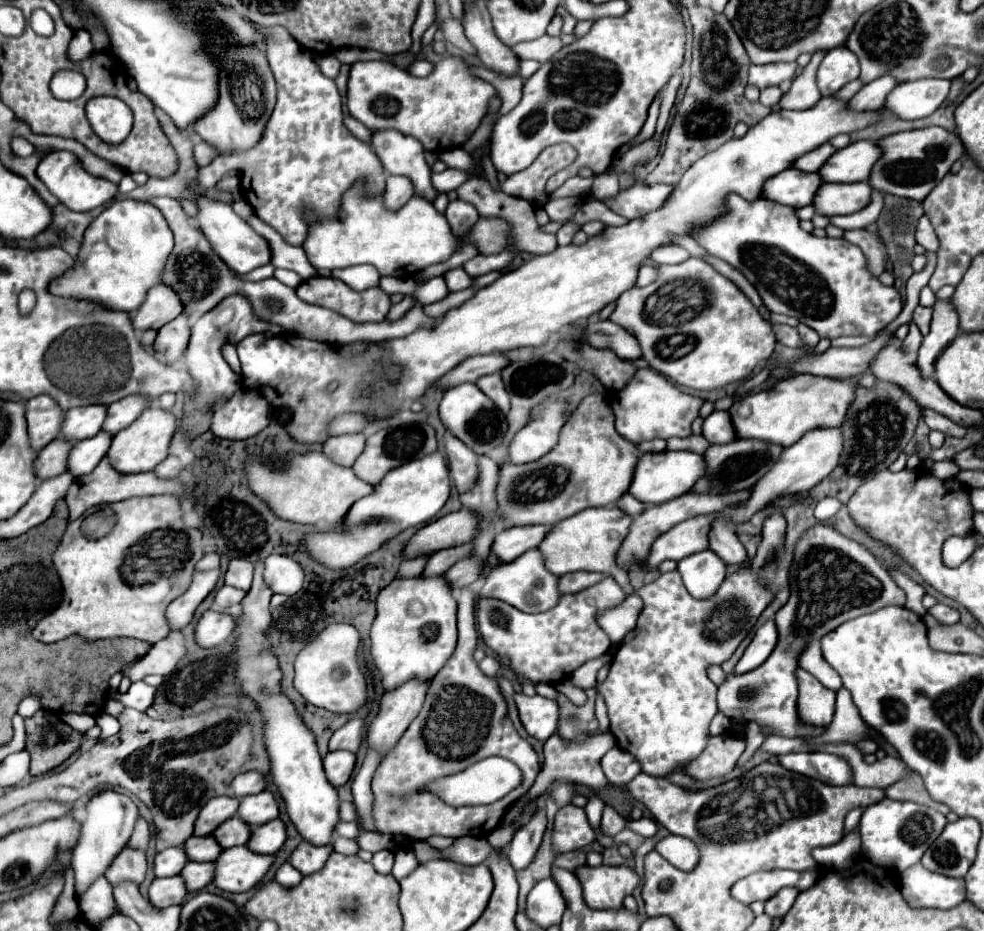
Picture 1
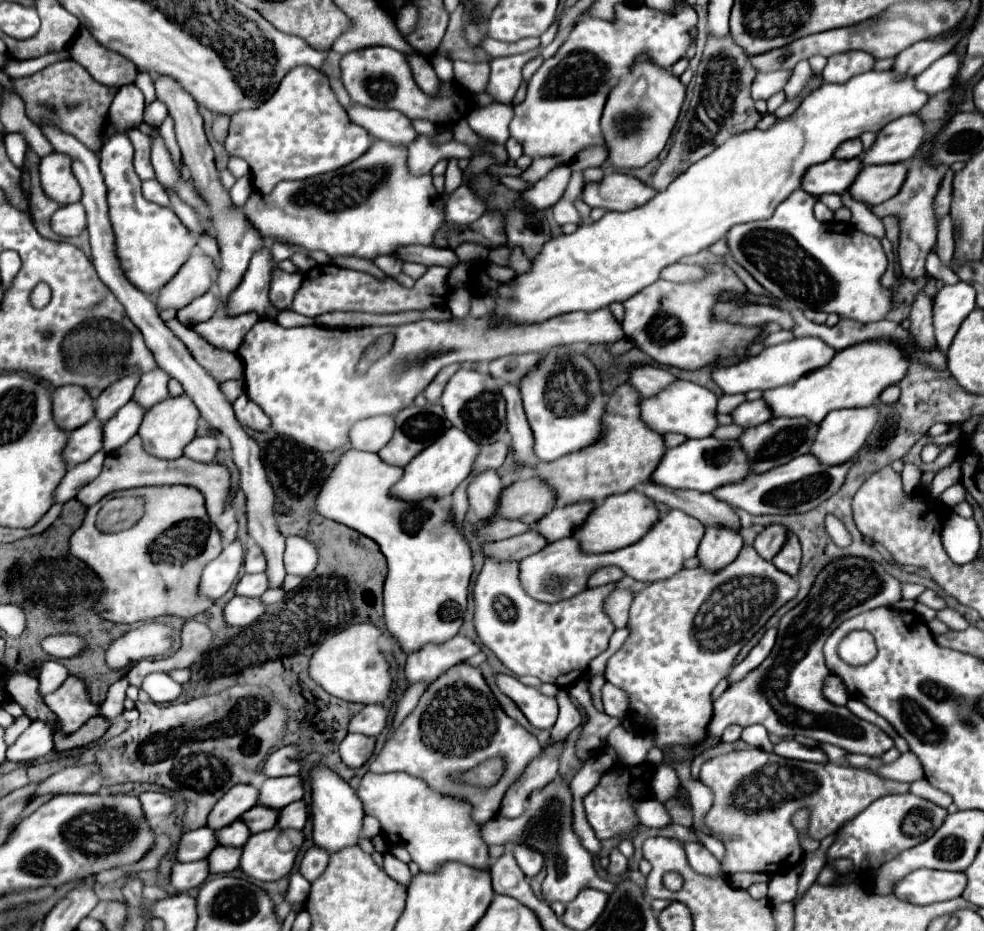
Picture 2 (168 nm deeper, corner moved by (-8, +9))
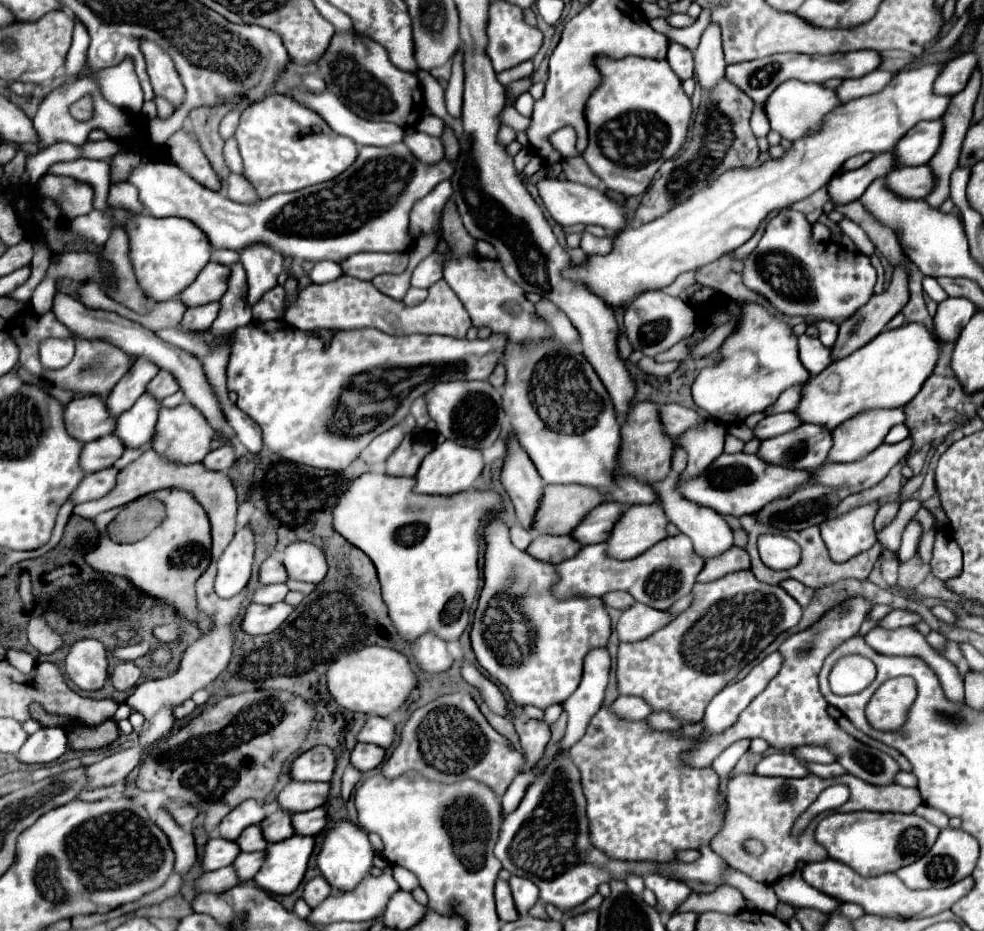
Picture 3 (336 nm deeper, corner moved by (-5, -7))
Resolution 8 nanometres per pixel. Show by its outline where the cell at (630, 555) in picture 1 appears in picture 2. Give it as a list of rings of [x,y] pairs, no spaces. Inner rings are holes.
[[[803,454],[779,468],[773,468],[771,472],[765,474],[751,474],[747,480],[739,484],[729,484],[723,488],[717,488],[713,494],[727,502],[733,508],[741,508],[749,514],[793,514],[793,510],[799,512],[809,512],[823,504],[827,498],[831,498],[845,482],[847,472],[851,470],[855,458],[827,466],[821,464],[813,454]]]

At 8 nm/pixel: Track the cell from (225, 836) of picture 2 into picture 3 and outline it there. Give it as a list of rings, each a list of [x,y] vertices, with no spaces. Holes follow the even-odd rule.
[[[258,826],[246,828],[236,842],[240,844],[242,852],[260,852],[260,850],[266,850],[266,846],[268,846],[266,840],[262,838],[262,832]]]

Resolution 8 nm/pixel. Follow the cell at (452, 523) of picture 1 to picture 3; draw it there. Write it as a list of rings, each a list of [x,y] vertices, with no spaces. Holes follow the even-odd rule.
[[[546,486],[540,498],[540,512],[536,512],[536,524],[532,532],[548,532],[564,536],[576,528],[576,524],[602,502],[602,494],[586,486]]]

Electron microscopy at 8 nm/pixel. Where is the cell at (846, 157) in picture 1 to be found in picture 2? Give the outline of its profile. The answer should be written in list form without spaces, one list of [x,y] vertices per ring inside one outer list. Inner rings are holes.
[[[917,114],[901,116],[879,132],[877,142],[863,154],[863,164],[895,164],[915,156],[925,138],[925,122]]]

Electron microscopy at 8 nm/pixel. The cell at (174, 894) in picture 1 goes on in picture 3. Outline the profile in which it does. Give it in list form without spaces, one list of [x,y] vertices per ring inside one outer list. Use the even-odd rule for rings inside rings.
[[[226,866],[226,868],[214,870],[214,872],[204,872],[198,880],[194,880],[194,890],[196,890],[196,894],[200,894],[200,892],[224,892],[236,884],[240,884],[240,880],[236,878],[234,868]]]

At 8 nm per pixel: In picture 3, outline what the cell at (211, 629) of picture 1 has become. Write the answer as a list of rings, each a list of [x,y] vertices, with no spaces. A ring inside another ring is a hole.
[[[278,602],[278,604],[272,604],[272,606],[250,604],[242,622],[240,622],[240,628],[242,628],[242,632],[252,634],[252,636],[270,634],[276,628],[280,628],[280,624],[288,618],[288,614],[292,610],[294,608],[284,604],[284,602]]]

